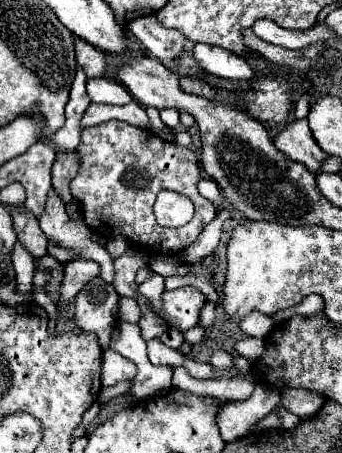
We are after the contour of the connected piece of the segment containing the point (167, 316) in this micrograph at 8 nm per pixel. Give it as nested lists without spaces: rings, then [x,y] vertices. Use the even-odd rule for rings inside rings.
[[[179,287],[173,291],[163,291],[161,295],[161,319],[179,331],[187,331],[199,323],[201,309],[205,305],[205,295],[197,287]]]

